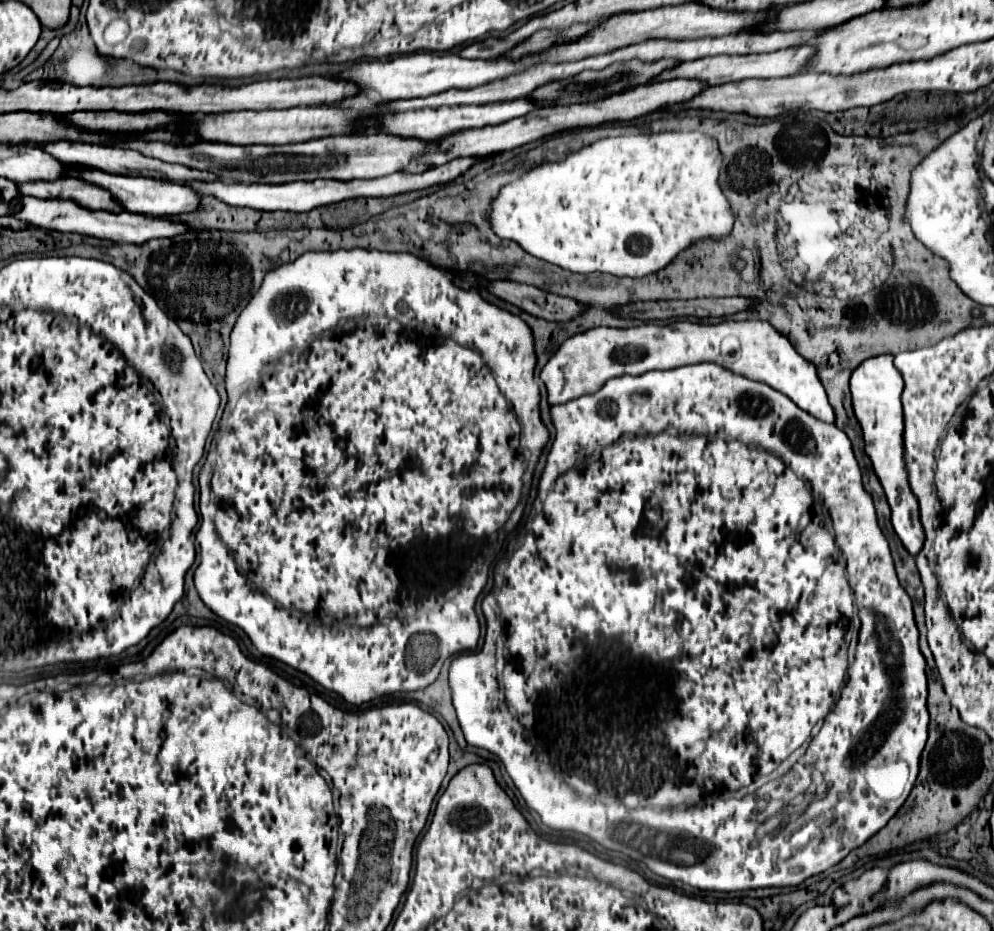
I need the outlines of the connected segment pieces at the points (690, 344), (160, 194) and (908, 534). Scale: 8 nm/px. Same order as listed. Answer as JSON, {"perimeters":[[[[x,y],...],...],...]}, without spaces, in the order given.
{"perimeters":[[[[677,320],[667,326],[641,324],[635,328],[591,328],[583,334],[565,340],[551,356],[541,372],[541,380],[549,392],[549,404],[563,404],[583,394],[597,392],[609,378],[625,374],[645,374],[651,370],[671,370],[687,364],[715,362],[749,380],[767,384],[811,416],[833,422],[833,408],[825,392],[819,392],[817,370],[811,362],[803,360],[791,346],[789,338],[775,330],[769,322],[761,320],[723,320],[719,324],[699,324]]],[[[73,170],[69,176],[83,178],[91,184],[99,184],[101,188],[107,188],[129,212],[139,212],[139,214],[151,214],[151,216],[179,216],[187,212],[195,212],[199,208],[201,196],[193,188],[185,184],[173,184],[171,180],[163,178],[143,178],[143,176],[123,176],[123,174],[109,174],[109,172],[99,172],[99,170]]],[[[883,354],[883,356],[865,360],[863,364],[859,364],[859,368],[851,376],[853,408],[863,428],[865,452],[873,462],[873,468],[881,480],[881,486],[885,488],[885,494],[887,494],[887,500],[893,512],[891,514],[893,528],[899,540],[903,542],[903,546],[909,550],[909,554],[917,556],[923,548],[925,532],[919,520],[919,504],[909,488],[907,470],[903,464],[904,419],[903,412],[901,412],[901,392],[903,392],[903,378],[899,370],[893,366],[891,354]]]]}

